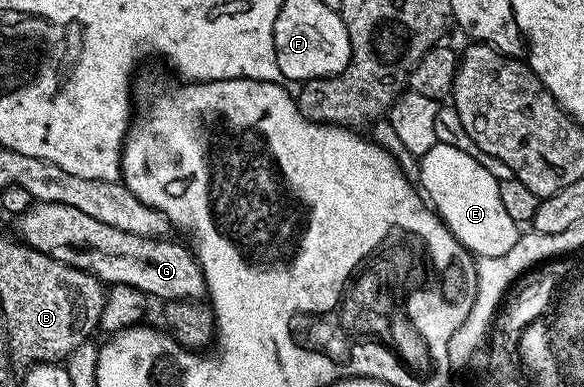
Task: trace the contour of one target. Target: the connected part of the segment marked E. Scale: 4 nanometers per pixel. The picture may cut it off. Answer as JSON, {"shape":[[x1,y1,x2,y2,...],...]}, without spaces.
{"shape":[[437,143,432,146,432,150,417,157,416,164,418,164,416,184,421,195,446,224,447,230,466,247,467,252,487,260,488,258,500,258,500,254,508,254,508,250,516,246,520,235,520,225,504,211,504,205,500,203,500,182,492,178,488,170,484,170,484,166,478,161,474,152,465,152,456,146]]}

